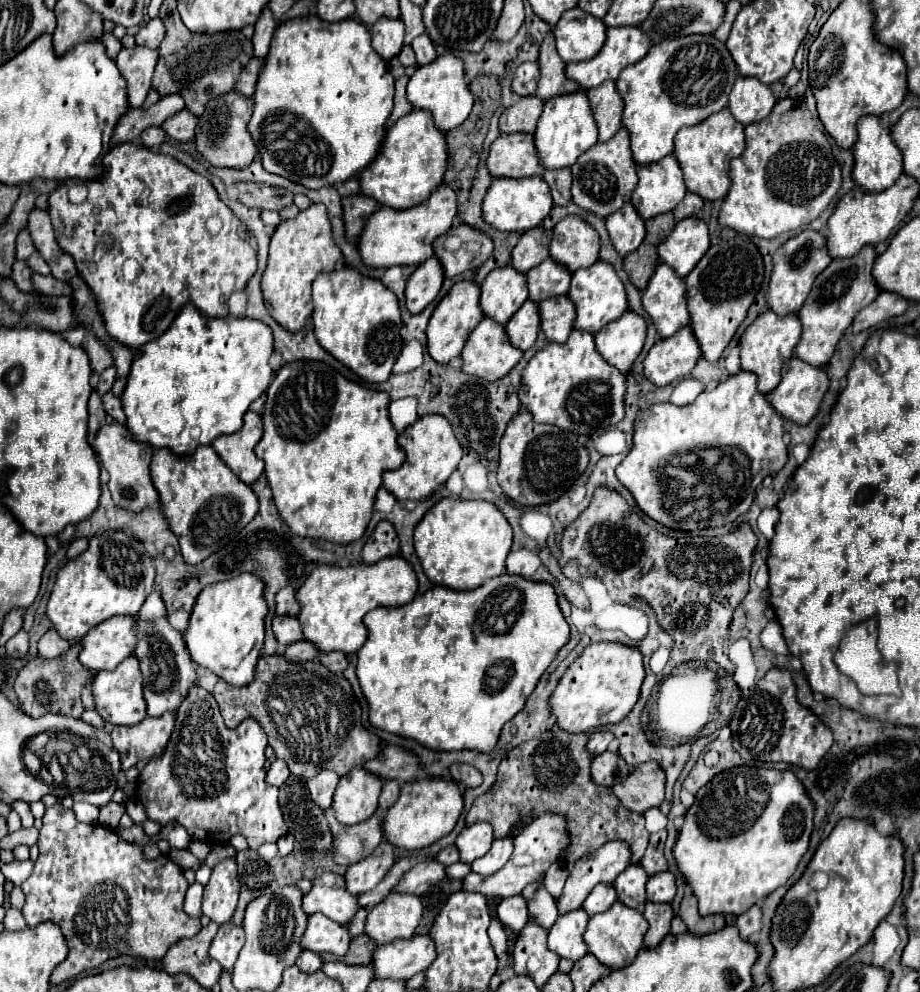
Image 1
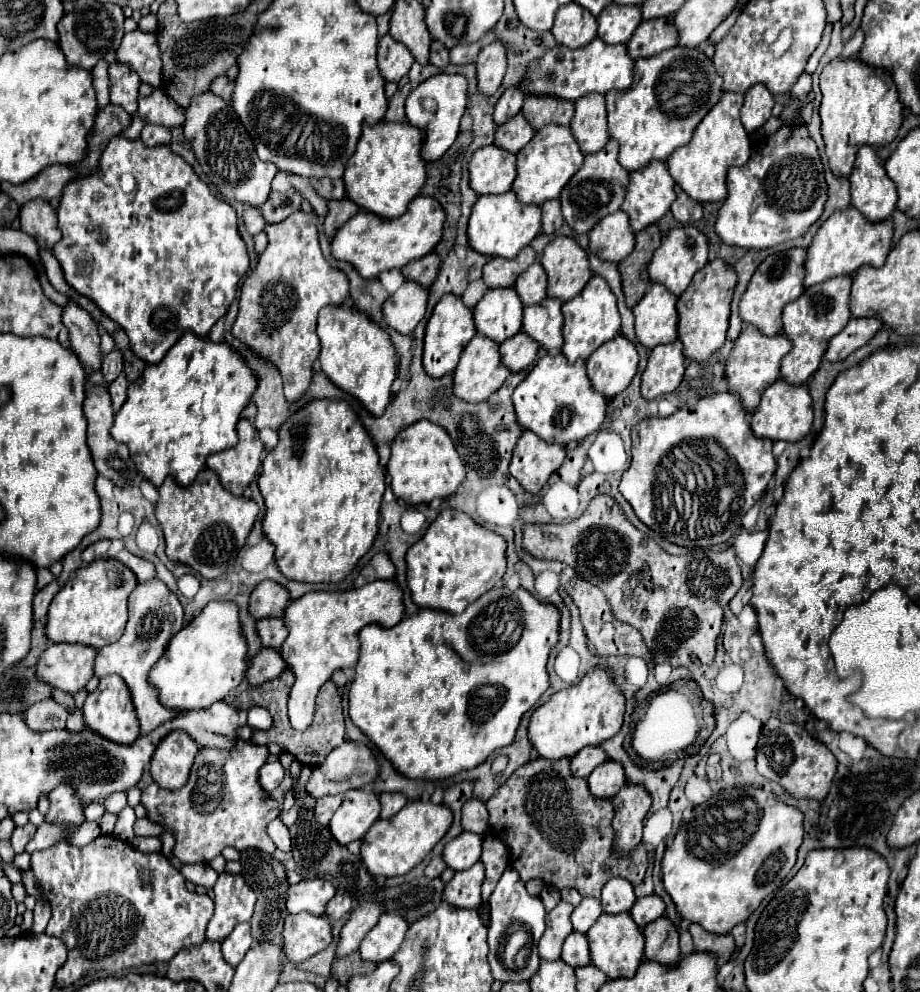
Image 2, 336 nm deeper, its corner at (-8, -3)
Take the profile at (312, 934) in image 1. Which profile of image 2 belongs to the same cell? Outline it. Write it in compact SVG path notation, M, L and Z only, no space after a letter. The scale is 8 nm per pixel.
M298 913L288 915L282 931L282 951L290 963L300 963L332 943L330 921L326 917Z

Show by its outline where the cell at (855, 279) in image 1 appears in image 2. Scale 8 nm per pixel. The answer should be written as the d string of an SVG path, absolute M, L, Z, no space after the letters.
M834 277L822 285L806 289L796 301L788 303L782 311L782 331L792 341L790 353L782 359L780 377L790 385L804 385L822 363L828 341L840 333L850 319L850 277Z

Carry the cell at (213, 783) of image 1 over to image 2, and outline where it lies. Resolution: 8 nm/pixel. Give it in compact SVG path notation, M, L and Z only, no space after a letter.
M238 741L230 753L222 753L220 749L200 749L190 779L182 789L168 791L152 783L142 791L146 817L172 831L176 839L172 853L182 863L210 863L224 847L236 847L238 851L260 849L264 853L276 849L266 827L280 815L280 809L274 799L268 799L256 777L258 769L266 763L266 757L266 747L246 741Z

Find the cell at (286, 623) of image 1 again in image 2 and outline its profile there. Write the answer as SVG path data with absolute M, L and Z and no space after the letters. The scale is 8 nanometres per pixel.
M264 617L264 619L256 621L256 633L264 647L278 649L282 645L282 641L286 639L288 629L286 629L282 617Z

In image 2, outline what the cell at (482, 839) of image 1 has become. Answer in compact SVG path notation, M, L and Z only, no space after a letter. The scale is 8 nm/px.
M464 831L456 839L446 843L442 859L450 869L464 871L470 869L480 859L480 853L482 853L482 839L476 833Z

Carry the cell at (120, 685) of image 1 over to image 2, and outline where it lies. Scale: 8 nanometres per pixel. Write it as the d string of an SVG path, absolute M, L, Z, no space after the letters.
M108 675L100 679L98 689L88 693L84 707L82 707L82 715L84 715L86 725L108 741L130 745L138 739L138 721L136 721L132 699L130 699L130 689L118 675Z

